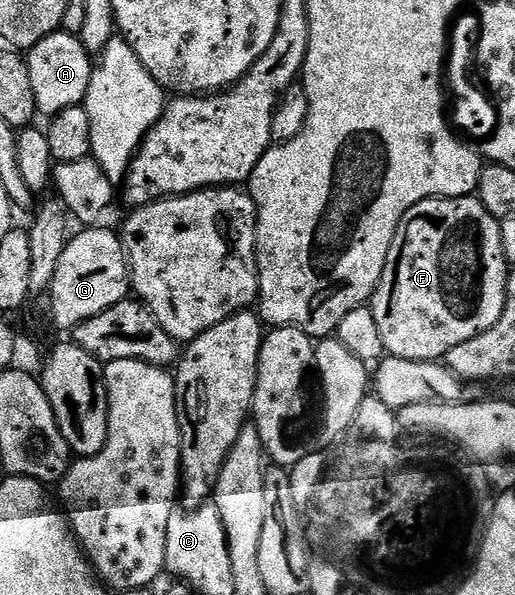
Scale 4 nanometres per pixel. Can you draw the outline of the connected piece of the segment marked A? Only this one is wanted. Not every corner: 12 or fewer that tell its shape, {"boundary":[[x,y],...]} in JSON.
{"boundary":[[63,29],[26,58],[36,109],[83,104],[94,59]]}

